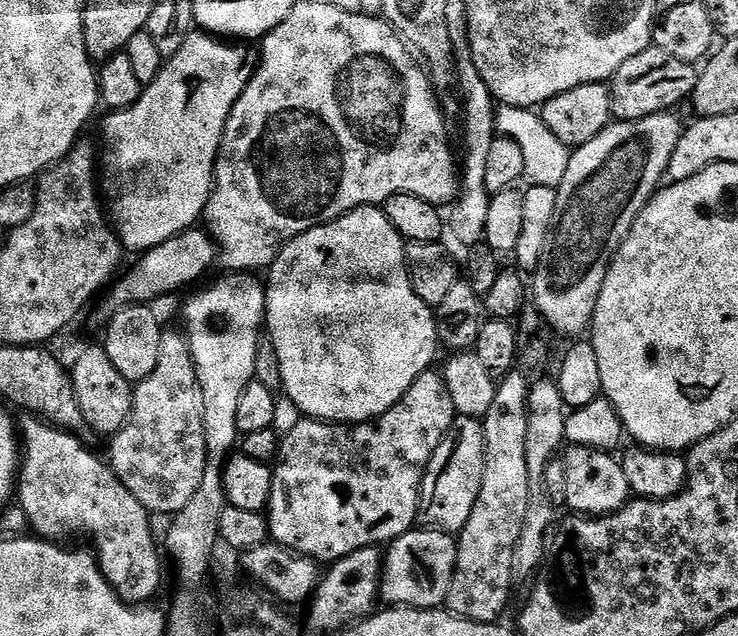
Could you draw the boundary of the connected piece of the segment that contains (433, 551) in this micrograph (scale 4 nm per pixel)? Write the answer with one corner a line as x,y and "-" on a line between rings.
413,527
412,531
402,534
397,540
391,541
387,545
384,552
384,569
380,573
380,599
388,606
439,609
448,599
450,582
455,569
456,540
449,533
434,528

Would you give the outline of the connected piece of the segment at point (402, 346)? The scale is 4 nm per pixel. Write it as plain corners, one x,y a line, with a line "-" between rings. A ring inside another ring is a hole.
365,206
363,208
355,208
353,212
348,212
344,216
340,216
337,220
331,220
329,224
319,224
317,228
312,228
308,232
295,236
293,240
289,240
283,245
280,253
277,254
276,260
272,263
272,267
267,269
266,291
264,293
264,315
266,317
266,336
273,346
273,350
278,356
278,366
281,370
282,392
285,397
293,400
294,405
305,417
314,420
327,420
329,424
364,424
368,420
376,420
382,414
386,414
386,410
390,410
390,406
394,406
406,394
406,390
410,390
410,386
414,386
414,382
422,373
429,371
433,367
432,359
436,356
436,348
438,349
438,341
436,339
436,317
433,309
426,302
422,302
422,298
418,298
418,294
414,290
412,283
408,281
408,261
406,259
406,242
398,234
398,230
394,230
394,226
390,226
390,222
386,218
383,207

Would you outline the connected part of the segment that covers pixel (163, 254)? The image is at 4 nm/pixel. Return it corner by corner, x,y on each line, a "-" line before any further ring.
197,226
186,232
178,233
174,238
170,238
158,246
149,248
137,260
140,261
124,277
121,275
111,285
113,288
112,293
108,296
108,304
112,310
147,305
152,302
148,300
168,296
171,292
176,292
179,288
184,288
187,284
202,279
211,270
212,264
214,268
217,263
218,249
216,241
212,239
211,235
203,227

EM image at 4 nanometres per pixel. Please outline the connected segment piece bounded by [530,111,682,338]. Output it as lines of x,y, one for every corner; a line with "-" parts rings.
671,111
659,112
653,116
647,116
641,120
622,120
619,122
609,123
607,128
603,128
598,135
590,138
590,142
586,142
581,148
575,149
570,158
570,166
566,166
566,178
562,178
560,187
556,189
556,197
558,198
558,206
554,210
554,218
552,219
552,229
546,238
546,246
542,250
542,258
538,258
538,266
536,271
530,276
530,296
536,299
534,305
535,311
539,313
539,319
549,324
554,331
560,336
572,336
571,338
580,338
589,331
592,323
592,315
598,306
598,294
602,294
602,282
608,273
608,267
612,261
614,253
620,249
622,243
628,236
628,231
634,226
634,222
638,218
638,214
648,205
649,200
656,195
661,187
662,181
665,179
668,163
670,162
670,154
674,154
674,146
678,146
680,134
682,131
682,123

